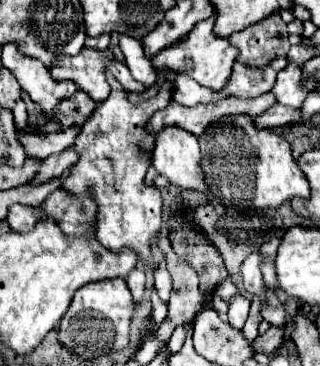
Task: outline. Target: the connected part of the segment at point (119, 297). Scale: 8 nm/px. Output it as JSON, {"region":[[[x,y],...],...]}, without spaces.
{"region":[[[124,278],[90,282],[74,294],[72,308],[100,310],[114,326],[130,326],[134,300]]]}

